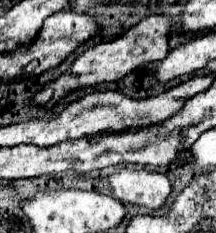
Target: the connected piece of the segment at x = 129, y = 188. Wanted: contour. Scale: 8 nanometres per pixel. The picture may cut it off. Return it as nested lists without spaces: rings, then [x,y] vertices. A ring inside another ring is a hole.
[[[120,169],[110,175],[112,195],[124,203],[160,209],[172,193],[172,185],[166,175],[150,173],[146,169]]]

